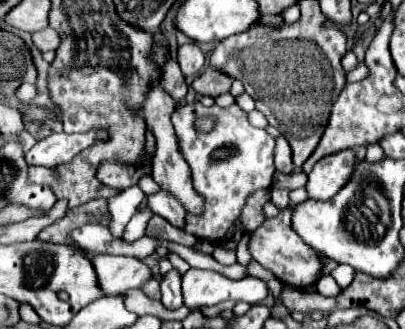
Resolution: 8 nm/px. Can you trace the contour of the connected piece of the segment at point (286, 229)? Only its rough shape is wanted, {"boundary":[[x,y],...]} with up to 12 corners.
{"boundary":[[291,210],[249,236],[249,252],[287,286],[317,282],[321,260]]}

